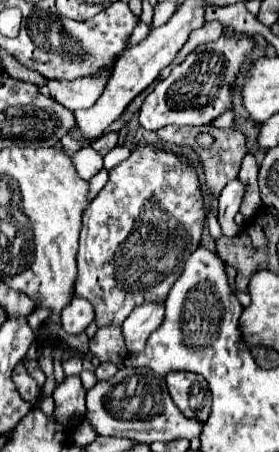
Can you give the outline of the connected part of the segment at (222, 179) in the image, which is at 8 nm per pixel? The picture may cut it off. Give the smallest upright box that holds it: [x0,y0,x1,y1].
[200,128,246,200]

